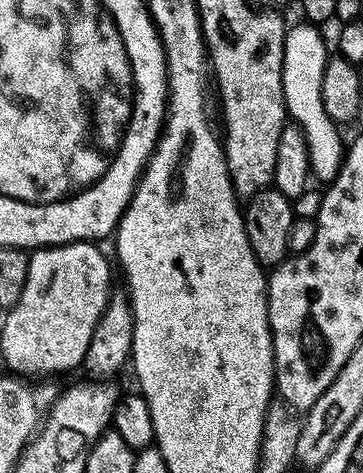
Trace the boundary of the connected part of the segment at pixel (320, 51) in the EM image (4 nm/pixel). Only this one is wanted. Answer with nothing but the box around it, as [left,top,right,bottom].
[282,22,345,182]

